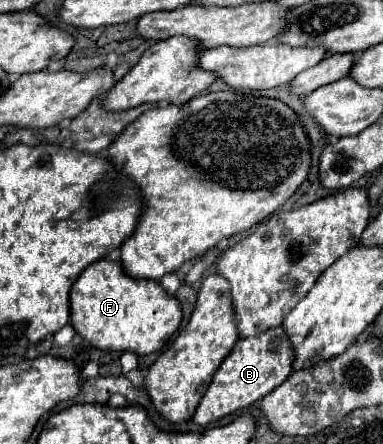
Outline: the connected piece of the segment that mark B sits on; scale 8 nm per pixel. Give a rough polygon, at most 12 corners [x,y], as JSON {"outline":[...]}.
{"outline":[[284,330],[234,344],[192,422],[264,398],[292,372]]}

